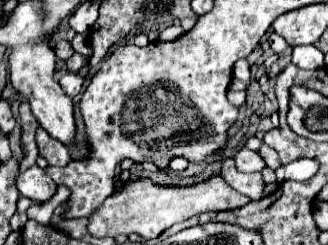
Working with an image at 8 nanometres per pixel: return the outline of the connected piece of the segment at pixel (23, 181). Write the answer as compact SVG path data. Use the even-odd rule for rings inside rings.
M31 166L27 172L17 176L17 188L33 202L47 202L55 194L57 184L39 166Z

